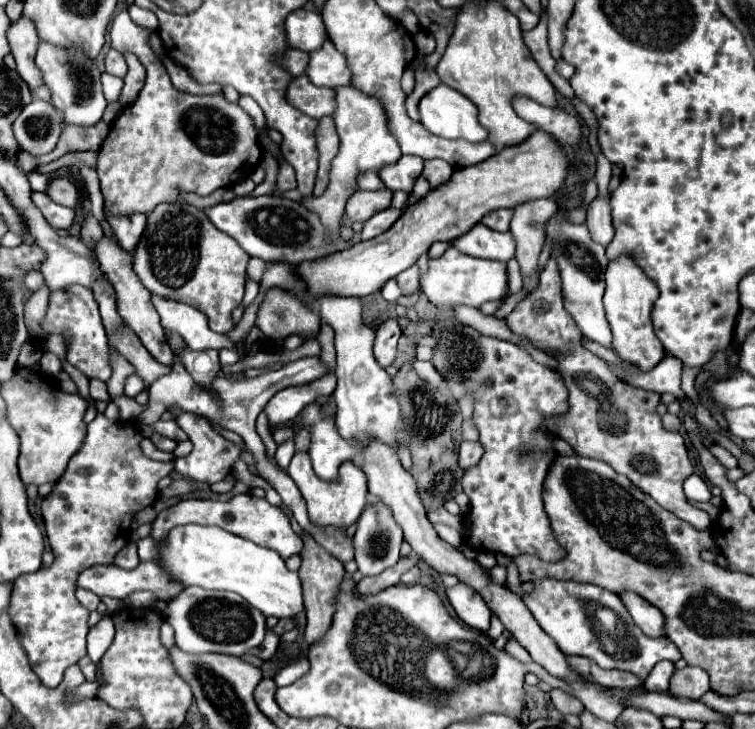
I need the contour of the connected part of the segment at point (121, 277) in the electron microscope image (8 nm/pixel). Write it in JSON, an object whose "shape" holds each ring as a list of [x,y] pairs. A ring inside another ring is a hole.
{"shape":[[[103,235],[97,245],[95,245],[95,255],[101,263],[101,269],[105,271],[107,279],[113,283],[115,289],[115,297],[117,297],[117,307],[121,317],[125,317],[125,321],[131,325],[131,329],[137,333],[137,337],[141,339],[141,343],[147,347],[147,351],[163,365],[173,365],[173,351],[171,347],[165,343],[165,335],[163,335],[163,327],[159,323],[157,311],[153,309],[151,303],[151,293],[145,289],[145,285],[141,285],[141,279],[133,273],[133,257],[131,253],[125,253],[125,249],[121,249],[119,241],[115,237],[107,237]]]}

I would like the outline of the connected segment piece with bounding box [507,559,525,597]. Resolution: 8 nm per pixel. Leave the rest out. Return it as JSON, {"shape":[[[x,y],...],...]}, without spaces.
{"shape":[[[511,559],[511,563],[507,565],[507,587],[513,591],[513,593],[517,593],[519,597],[523,597],[523,589],[521,589],[521,579],[519,579],[519,575],[517,575],[517,565],[515,565],[515,561]]]}

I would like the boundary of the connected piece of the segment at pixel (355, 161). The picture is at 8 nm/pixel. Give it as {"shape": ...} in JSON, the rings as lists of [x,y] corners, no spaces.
{"shape":[[[337,87],[337,113],[333,113],[337,133],[341,139],[341,149],[339,155],[333,159],[331,167],[331,181],[327,191],[321,197],[307,197],[301,199],[301,205],[305,209],[311,209],[311,213],[317,213],[321,223],[325,225],[329,233],[329,241],[337,241],[339,231],[341,231],[341,217],[345,211],[347,199],[359,191],[357,185],[357,175],[361,171],[379,171],[381,167],[393,165],[401,159],[401,149],[395,137],[391,137],[387,129],[387,115],[383,111],[383,105],[379,99],[369,97],[353,87]]]}

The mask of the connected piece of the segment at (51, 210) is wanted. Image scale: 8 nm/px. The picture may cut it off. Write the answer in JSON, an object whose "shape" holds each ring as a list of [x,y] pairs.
{"shape":[[[33,193],[33,203],[41,209],[41,213],[45,215],[45,219],[55,227],[55,229],[69,229],[73,219],[75,219],[75,211],[55,203],[53,199],[47,197],[47,193]]]}

